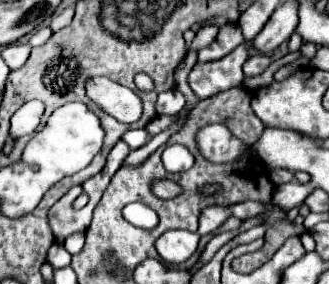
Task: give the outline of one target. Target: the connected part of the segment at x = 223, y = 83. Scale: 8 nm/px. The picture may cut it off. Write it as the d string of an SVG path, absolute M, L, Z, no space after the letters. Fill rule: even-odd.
M238 45L230 55L212 61L198 63L188 75L188 85L198 99L208 99L220 91L240 87L244 73L242 65L248 59L248 47Z

